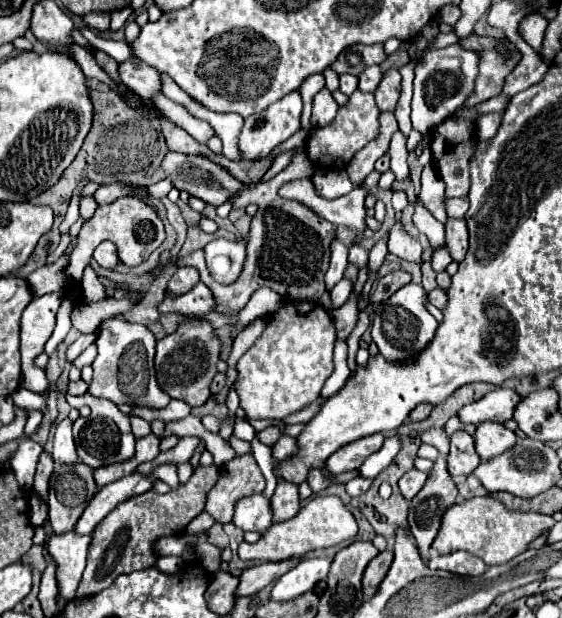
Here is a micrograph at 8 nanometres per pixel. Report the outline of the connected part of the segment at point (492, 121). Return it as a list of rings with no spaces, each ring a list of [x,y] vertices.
[[[485,113],[479,121],[477,121],[477,137],[481,141],[487,141],[489,137],[493,137],[497,133],[501,125],[501,115],[499,113]]]

